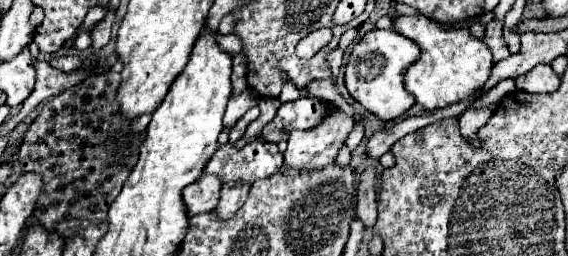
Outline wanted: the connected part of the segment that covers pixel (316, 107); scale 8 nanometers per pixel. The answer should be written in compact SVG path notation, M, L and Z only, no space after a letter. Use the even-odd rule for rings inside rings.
M301 95L297 101L281 103L275 119L263 127L261 137L269 143L287 141L293 129L311 129L319 125L325 119L325 115L329 115L329 111L331 103Z

